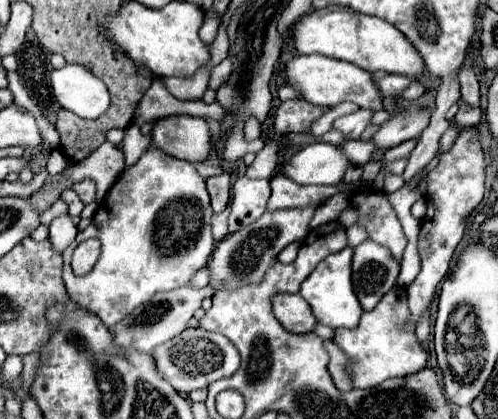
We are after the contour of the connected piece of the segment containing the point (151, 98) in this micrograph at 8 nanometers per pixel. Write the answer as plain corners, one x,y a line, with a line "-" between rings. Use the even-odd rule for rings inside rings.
154,79
150,89
144,93
144,97
136,109
134,123
144,125
150,119
162,119
162,117
178,115
178,113
208,117
208,119
214,119
218,123
222,123
222,119
228,115
226,109
220,107
220,103
208,105
204,101
180,101
168,93
162,79

